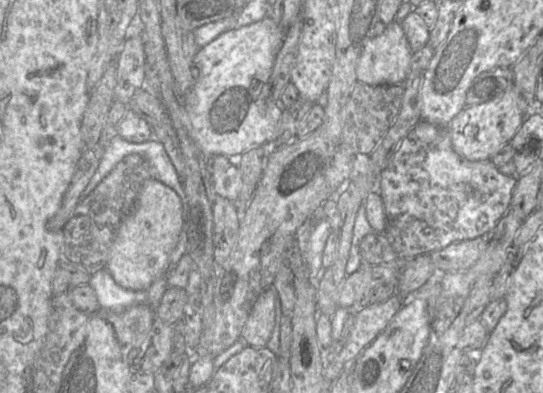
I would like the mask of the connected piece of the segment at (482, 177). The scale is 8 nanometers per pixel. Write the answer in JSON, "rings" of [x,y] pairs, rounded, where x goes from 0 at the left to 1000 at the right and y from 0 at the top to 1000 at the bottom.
{"rings":[[[773,308],[738,359],[692,471],[711,547],[707,595],[724,634],[744,659],[810,636],[851,611],[878,606],[906,585],[939,534],[952,455],[926,445],[904,407],[864,410],[834,379],[823,323]]]}

